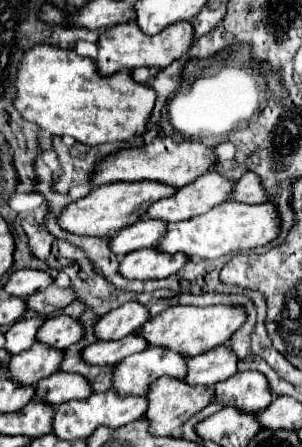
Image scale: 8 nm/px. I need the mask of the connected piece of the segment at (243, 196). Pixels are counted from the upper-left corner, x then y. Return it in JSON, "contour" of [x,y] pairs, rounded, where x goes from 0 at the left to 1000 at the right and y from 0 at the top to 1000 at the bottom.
{"contour":[[[811,387],[798,400],[778,405],[772,427],[752,441],[758,450],[791,450],[791,454],[871,454],[884,450],[884,436],[871,436],[871,418],[858,414],[858,396],[838,387]]]}

